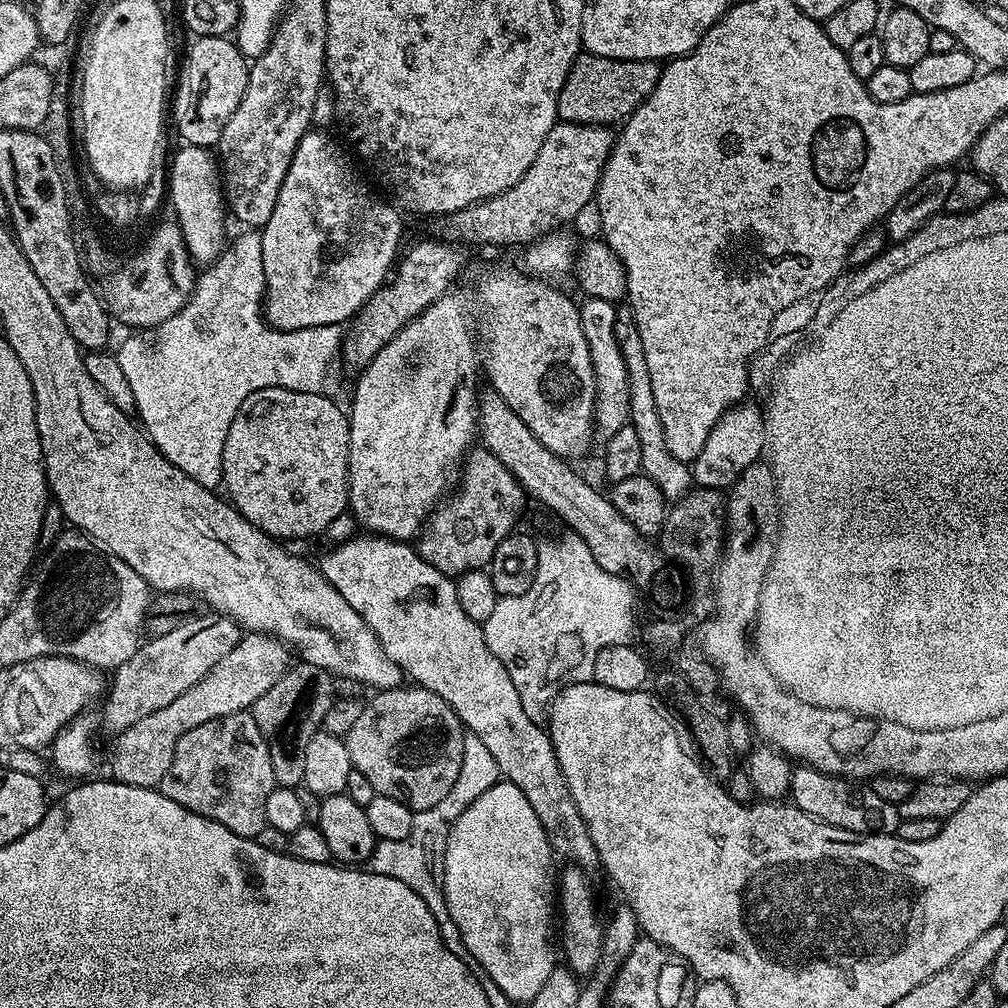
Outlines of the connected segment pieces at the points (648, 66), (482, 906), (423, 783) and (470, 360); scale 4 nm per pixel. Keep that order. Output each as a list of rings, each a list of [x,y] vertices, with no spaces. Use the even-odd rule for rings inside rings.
[[[581,51],[558,94],[558,117],[566,124],[619,125],[658,86],[661,69],[655,60],[615,60]]]
[[[497,782],[490,786],[490,790],[486,790],[486,794],[474,798],[474,802],[470,802],[470,806],[466,806],[466,810],[462,810],[459,818],[452,823],[452,829],[446,838],[444,893],[450,918],[454,918],[454,926],[458,926],[462,942],[466,942],[467,955],[480,964],[482,970],[490,974],[490,979],[498,986],[498,990],[502,990],[502,994],[506,994],[506,998],[510,998],[518,1006],[527,1005],[528,1001],[534,998],[534,994],[542,990],[546,978],[550,978],[550,974],[558,967],[558,948],[557,945],[556,948],[552,945],[552,912],[554,916],[554,909],[558,904],[558,876],[555,871],[552,873],[552,860],[554,861],[554,853],[546,838],[546,830],[542,830],[542,822],[538,822],[538,814],[534,814],[534,806],[526,802],[526,794],[522,794],[518,786],[507,782]]]
[[[419,686],[386,688],[373,696],[376,697],[364,704],[362,715],[356,719],[354,726],[350,726],[347,736],[343,737],[345,746],[350,750],[353,769],[366,774],[366,779],[370,781],[370,786],[374,786],[376,793],[398,798],[398,802],[412,809],[413,813],[438,806],[454,782],[458,782],[458,770],[462,770],[466,729],[460,723],[458,714],[439,694]]]
[[[449,294],[435,300],[422,315],[415,316],[405,328],[398,330],[357,375],[360,377],[352,392],[348,417],[348,508],[361,529],[408,542],[425,527],[430,511],[445,495],[452,471],[454,476],[464,453],[477,439],[478,394],[475,390],[479,372],[481,375],[478,348],[476,352],[476,340],[472,337],[472,316],[455,294]]]

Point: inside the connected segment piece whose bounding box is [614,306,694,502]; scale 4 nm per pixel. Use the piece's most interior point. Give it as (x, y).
(673, 476)

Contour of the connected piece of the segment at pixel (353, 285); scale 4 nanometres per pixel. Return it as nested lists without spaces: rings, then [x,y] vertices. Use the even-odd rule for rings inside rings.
[[[309,130],[298,142],[277,205],[260,232],[266,274],[262,311],[274,328],[302,330],[306,326],[343,325],[344,320],[351,321],[389,279],[398,260],[396,251],[404,232],[401,209],[391,199],[375,196],[371,186],[356,177],[351,158],[327,135],[324,130]]]

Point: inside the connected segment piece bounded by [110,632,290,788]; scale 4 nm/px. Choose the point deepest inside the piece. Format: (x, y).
(141, 757)

